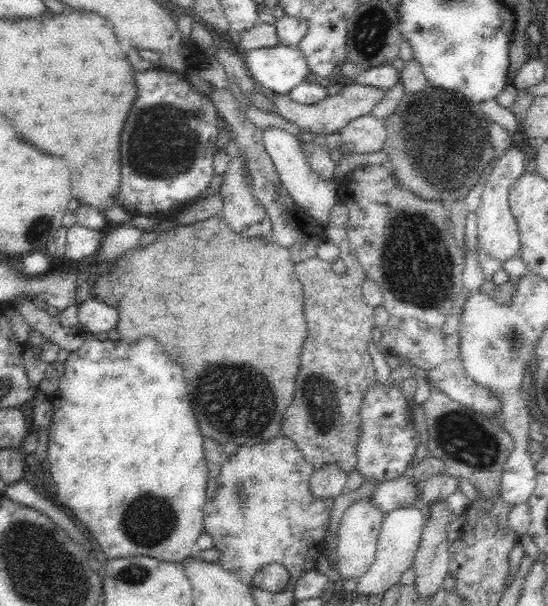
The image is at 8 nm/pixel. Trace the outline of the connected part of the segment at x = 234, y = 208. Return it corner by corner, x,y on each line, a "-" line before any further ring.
237,155
236,157
230,158
228,168
222,174
222,182
219,185
218,191
216,191
223,204
220,216
231,226
231,229
234,229
247,238
263,236
271,239
273,233
270,219
266,218
263,206
254,198
250,187
243,182
243,163
243,156

